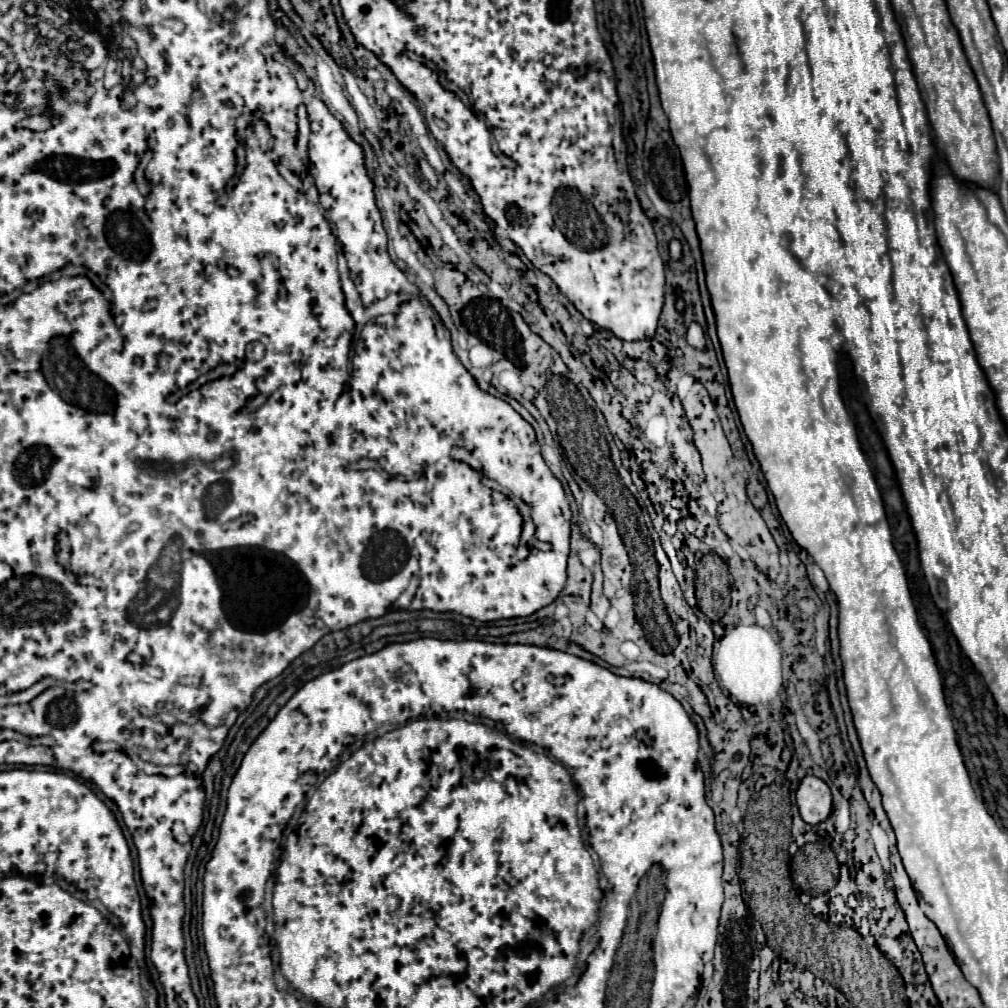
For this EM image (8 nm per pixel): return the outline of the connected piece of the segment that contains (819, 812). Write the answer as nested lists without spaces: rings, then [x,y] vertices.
[[[805,776],[797,790],[797,806],[807,824],[823,822],[833,810],[829,786],[817,776]]]

